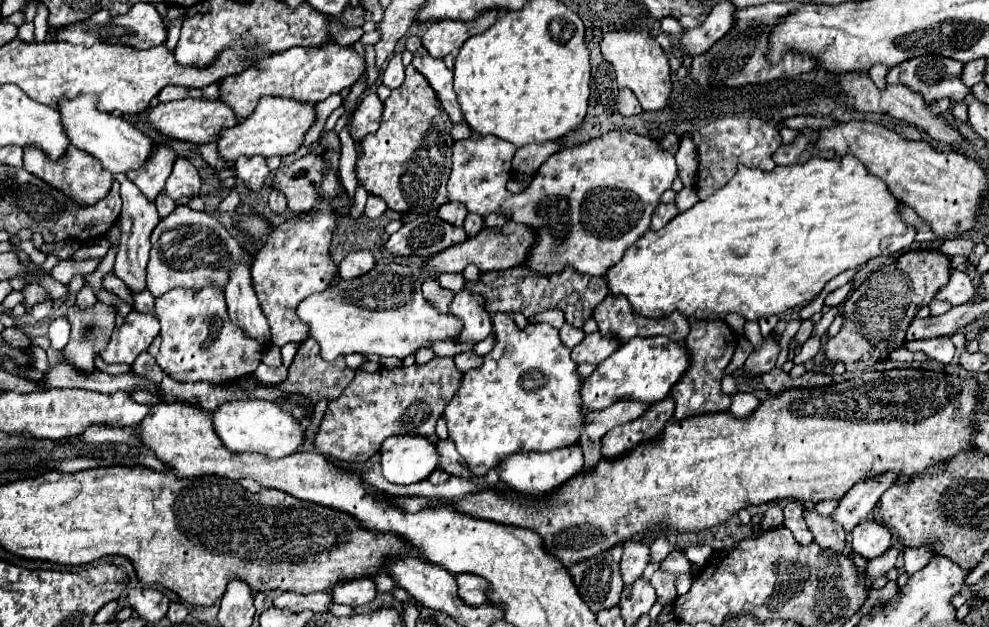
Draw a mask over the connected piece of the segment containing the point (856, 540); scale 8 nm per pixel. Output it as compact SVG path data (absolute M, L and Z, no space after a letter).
M865 521L859 523L853 533L851 533L851 541L853 541L853 551L863 555L865 559L873 559L881 553L885 553L891 545L891 533L885 525L875 523L875 521Z

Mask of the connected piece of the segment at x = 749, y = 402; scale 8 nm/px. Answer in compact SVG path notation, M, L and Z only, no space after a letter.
M737 391L731 395L731 407L729 411L735 415L735 417L747 417L753 413L753 409L759 405L759 399L755 393L743 393L743 391Z

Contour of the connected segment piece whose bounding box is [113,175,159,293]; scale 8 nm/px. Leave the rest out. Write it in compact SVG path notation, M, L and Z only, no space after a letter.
M115 175L115 179L121 183L121 199L123 199L123 211L121 211L121 245L117 251L115 259L115 269L113 273L133 291L139 293L143 291L145 285L145 267L149 261L149 251L151 251L151 233L157 227L159 215L153 203L145 201L145 195L125 177L125 175Z

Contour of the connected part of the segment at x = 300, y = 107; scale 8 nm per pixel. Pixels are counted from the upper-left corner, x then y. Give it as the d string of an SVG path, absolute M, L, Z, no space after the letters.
M261 97L257 109L237 123L235 127L223 129L217 137L217 153L223 161L237 161L237 157L271 157L295 153L303 141L305 131L313 125L315 111L311 103L297 103L283 97Z

